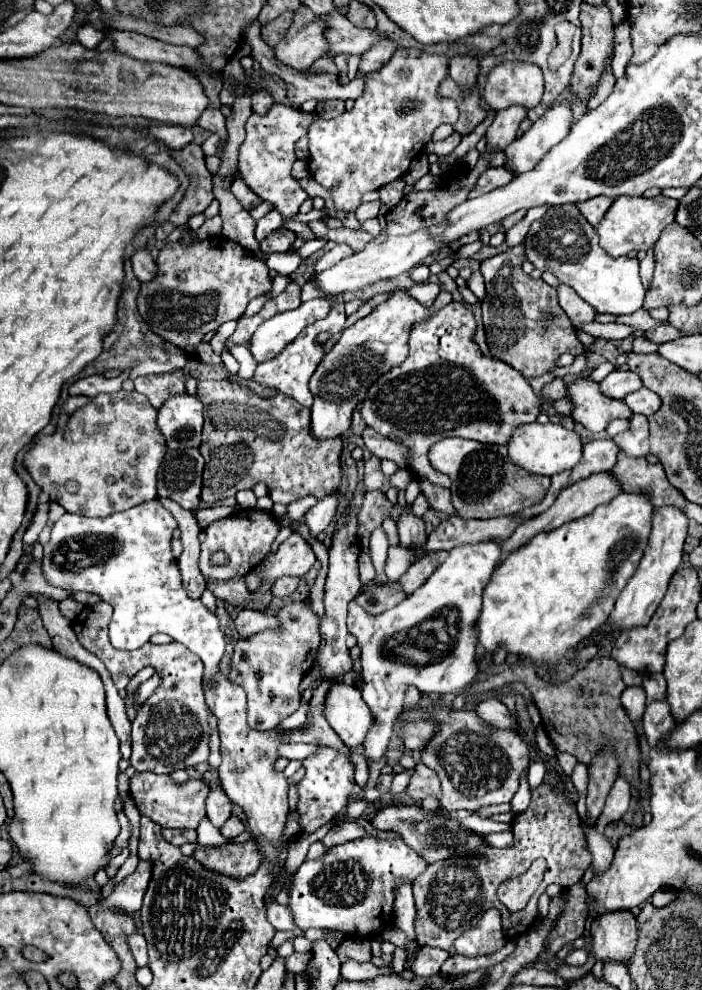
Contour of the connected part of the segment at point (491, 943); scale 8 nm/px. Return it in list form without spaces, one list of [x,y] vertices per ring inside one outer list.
[[[488,910],[476,926],[460,934],[456,938],[456,944],[452,944],[450,954],[460,954],[460,956],[484,956],[500,950],[506,942],[506,936],[502,932],[502,922],[500,922],[500,912],[498,910]]]

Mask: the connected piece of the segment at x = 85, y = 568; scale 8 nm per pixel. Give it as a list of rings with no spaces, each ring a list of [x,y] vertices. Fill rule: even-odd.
[[[150,500],[106,518],[64,514],[54,524],[50,542],[44,546],[42,572],[52,586],[94,592],[112,604],[109,638],[114,648],[136,650],[150,636],[164,633],[198,654],[206,668],[202,686],[207,690],[226,642],[214,612],[200,600],[192,600],[182,586],[180,568],[170,548],[174,528],[176,520],[160,500]]]

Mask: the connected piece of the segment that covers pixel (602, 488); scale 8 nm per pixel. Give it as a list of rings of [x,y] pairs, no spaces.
[[[610,472],[592,474],[590,478],[580,480],[580,482],[572,484],[572,486],[564,488],[564,490],[558,494],[556,502],[554,502],[546,512],[542,512],[542,514],[538,514],[538,516],[534,516],[534,518],[530,518],[530,520],[526,520],[526,522],[522,522],[522,524],[514,530],[512,538],[508,538],[508,542],[502,542],[502,546],[504,546],[504,558],[500,558],[498,564],[502,564],[502,562],[508,558],[508,554],[512,554],[514,550],[522,548],[528,540],[532,540],[538,532],[550,532],[550,530],[554,530],[554,528],[560,528],[560,526],[562,526],[564,522],[568,522],[568,520],[578,520],[578,518],[590,514],[596,506],[610,502],[610,500],[612,500],[616,494],[620,494],[620,492],[622,492],[622,488],[620,488],[620,484],[612,478]]]

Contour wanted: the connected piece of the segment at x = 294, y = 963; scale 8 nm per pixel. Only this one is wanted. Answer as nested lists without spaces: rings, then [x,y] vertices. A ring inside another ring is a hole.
[[[306,952],[306,954],[292,954],[292,956],[288,956],[288,960],[286,960],[286,970],[292,972],[292,974],[302,974],[302,972],[306,970],[310,958],[312,958],[310,952]]]

